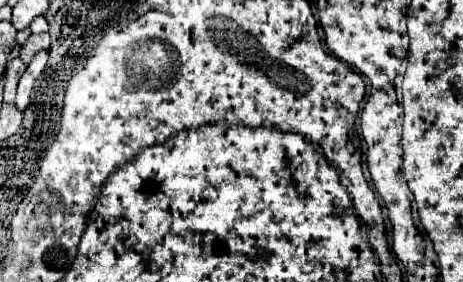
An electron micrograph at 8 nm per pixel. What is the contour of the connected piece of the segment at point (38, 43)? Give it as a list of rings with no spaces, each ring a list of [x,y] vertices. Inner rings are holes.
[[[44,32],[44,34],[32,34],[28,38],[26,44],[22,44],[22,50],[20,50],[20,58],[24,64],[28,64],[36,52],[40,50],[48,50],[50,48],[50,34]]]

